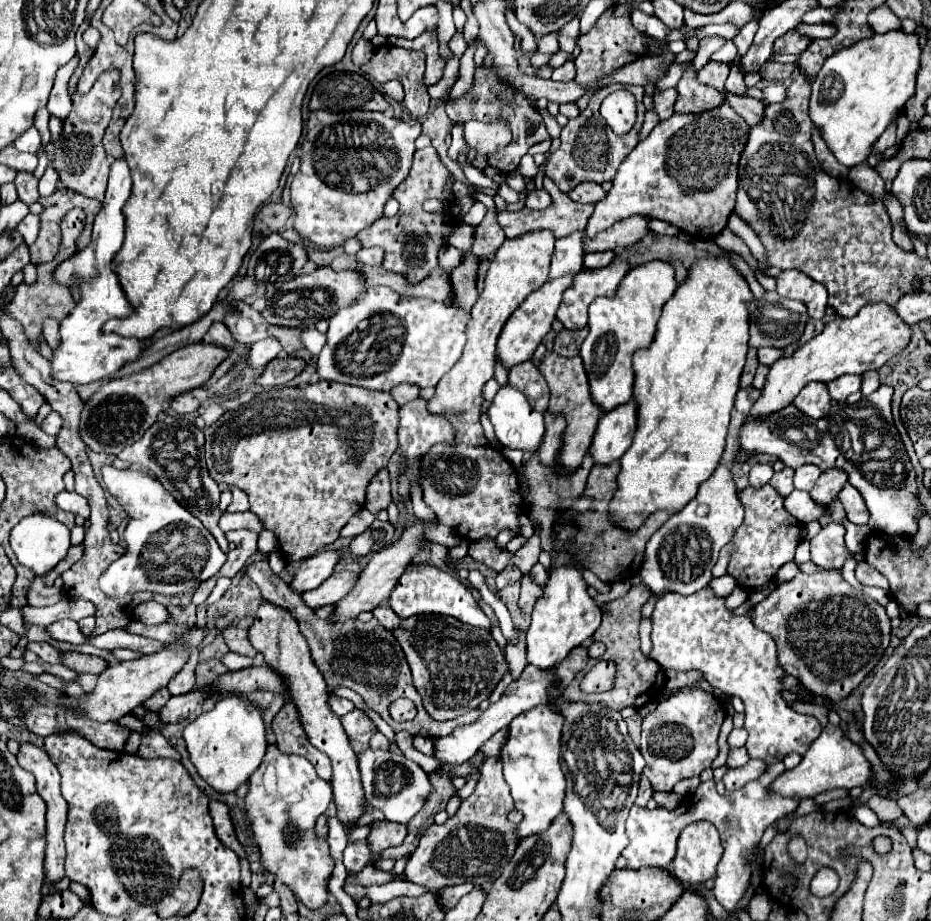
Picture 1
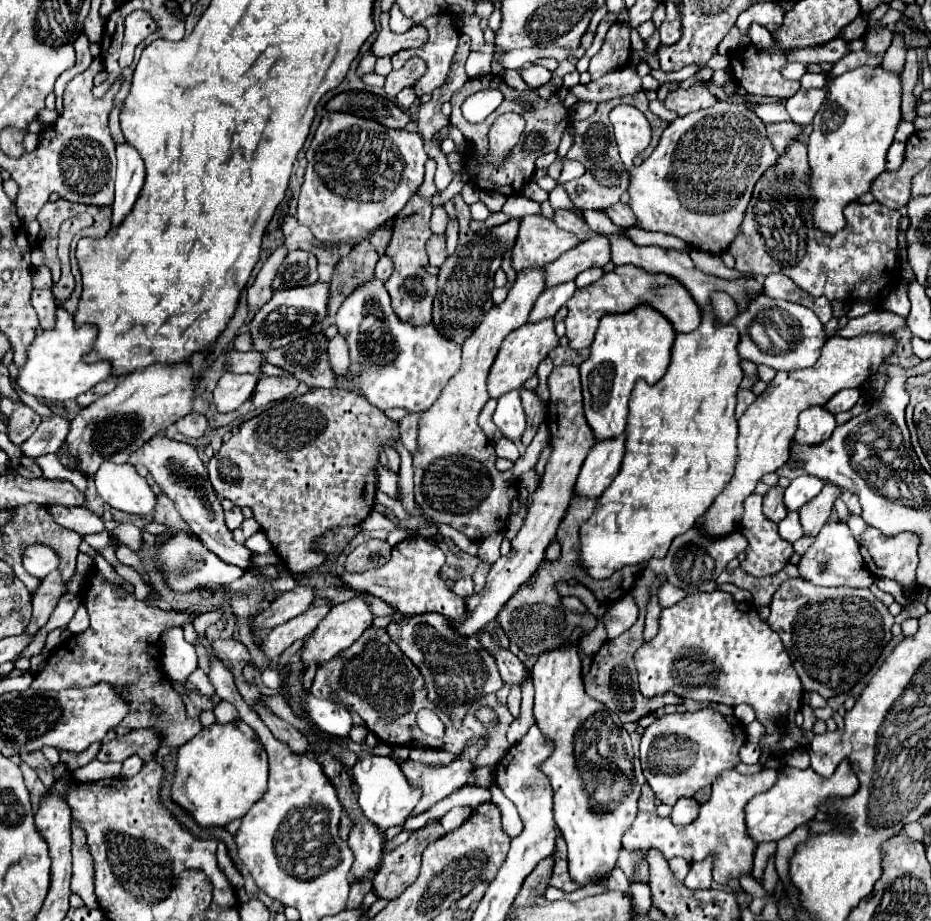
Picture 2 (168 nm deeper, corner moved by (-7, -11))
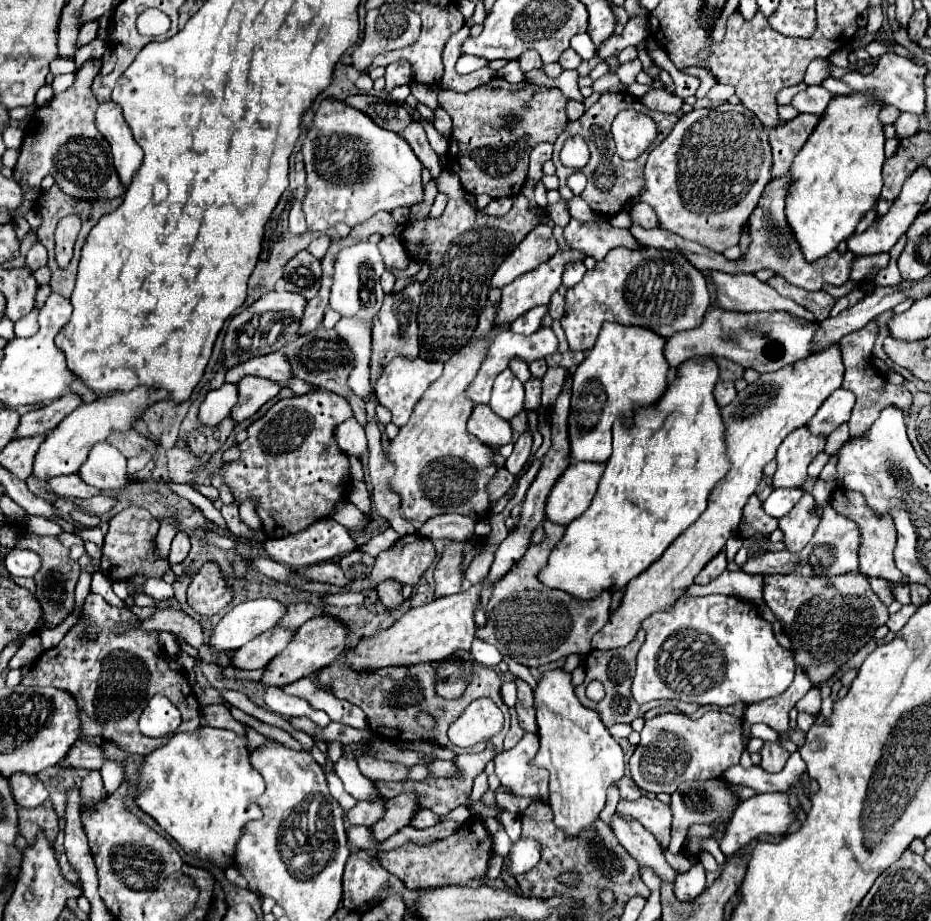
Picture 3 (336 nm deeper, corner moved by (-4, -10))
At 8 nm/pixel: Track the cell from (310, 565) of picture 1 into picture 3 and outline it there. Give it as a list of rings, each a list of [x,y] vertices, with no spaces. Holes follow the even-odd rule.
[[[265,597],[245,601],[233,607],[213,629],[211,647],[213,651],[235,651],[255,639],[257,635],[275,627],[285,617],[285,603]]]

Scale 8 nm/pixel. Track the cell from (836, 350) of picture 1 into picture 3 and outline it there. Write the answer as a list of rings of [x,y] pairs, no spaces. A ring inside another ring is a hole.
[[[831,345],[821,353],[809,355],[793,365],[785,365],[779,371],[761,375],[759,381],[739,391],[735,401],[721,409],[727,427],[727,453],[733,461],[731,471],[713,489],[705,513],[701,513],[701,517],[681,537],[677,537],[677,541],[673,541],[673,545],[665,551],[665,557],[655,561],[649,571],[641,573],[641,577],[629,581],[623,603],[609,617],[607,625],[595,633],[591,641],[593,649],[617,649],[628,645],[641,628],[643,619],[663,607],[671,607],[679,599],[683,589],[693,583],[693,577],[725,547],[727,539],[737,533],[743,507],[749,495],[755,493],[763,477],[763,467],[775,459],[783,439],[793,429],[811,421],[821,403],[841,387],[843,373],[845,367],[841,361],[841,349]]]

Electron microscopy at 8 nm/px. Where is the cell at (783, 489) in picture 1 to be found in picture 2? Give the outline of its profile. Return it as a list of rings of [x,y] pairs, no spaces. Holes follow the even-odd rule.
[[[772,486],[772,488],[766,492],[764,504],[762,504],[764,516],[766,516],[768,520],[776,522],[776,524],[782,522],[784,516],[788,514],[788,512],[784,510],[784,504],[782,504],[782,494],[784,494],[784,490],[782,490],[780,486]]]

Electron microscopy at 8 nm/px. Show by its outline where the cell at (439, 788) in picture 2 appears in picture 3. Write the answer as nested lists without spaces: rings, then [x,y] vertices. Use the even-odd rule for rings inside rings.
[[[399,793],[387,801],[387,813],[377,825],[373,825],[373,837],[377,841],[391,837],[403,829],[417,811],[417,793]]]

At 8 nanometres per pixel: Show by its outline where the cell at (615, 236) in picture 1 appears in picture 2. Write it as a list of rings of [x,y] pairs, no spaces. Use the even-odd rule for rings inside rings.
[[[592,238],[592,242],[582,242],[572,250],[564,252],[560,258],[544,266],[544,282],[546,288],[554,288],[558,284],[574,280],[580,272],[592,266],[604,266],[608,262],[608,238]]]

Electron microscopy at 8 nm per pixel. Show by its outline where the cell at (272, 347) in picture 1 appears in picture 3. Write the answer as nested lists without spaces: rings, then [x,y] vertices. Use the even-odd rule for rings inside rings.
[[[223,383],[219,389],[211,389],[205,397],[205,401],[199,407],[199,419],[213,427],[225,417],[229,417],[233,405],[237,403],[237,385],[235,383]]]

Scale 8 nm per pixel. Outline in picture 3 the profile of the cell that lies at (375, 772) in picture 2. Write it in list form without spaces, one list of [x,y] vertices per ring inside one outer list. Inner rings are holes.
[[[385,797],[357,801],[357,805],[347,813],[347,819],[353,825],[375,825],[381,819],[381,813],[385,813]]]

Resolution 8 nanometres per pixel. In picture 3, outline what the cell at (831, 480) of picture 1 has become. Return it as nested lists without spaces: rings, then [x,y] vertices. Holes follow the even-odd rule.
[[[805,493],[801,497],[801,501],[785,517],[779,519],[779,527],[785,533],[783,541],[785,541],[787,549],[793,553],[801,551],[809,543],[817,525],[819,525],[817,503],[811,493]]]

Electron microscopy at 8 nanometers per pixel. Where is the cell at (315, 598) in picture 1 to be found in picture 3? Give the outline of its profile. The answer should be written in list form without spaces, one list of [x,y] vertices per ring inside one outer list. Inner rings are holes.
[[[277,625],[277,629],[273,627],[269,633],[261,633],[261,637],[255,637],[249,645],[237,649],[231,657],[231,665],[241,669],[261,669],[281,653],[289,641],[293,641],[293,631]]]

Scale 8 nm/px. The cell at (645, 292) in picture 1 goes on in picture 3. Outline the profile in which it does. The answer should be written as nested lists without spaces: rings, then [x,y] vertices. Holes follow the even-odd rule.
[[[607,321],[601,327],[597,343],[587,351],[585,361],[573,375],[573,399],[569,413],[569,439],[571,439],[571,461],[607,461],[611,455],[611,427],[617,417],[629,415],[637,405],[651,405],[667,389],[669,363],[661,355],[665,337],[657,337],[651,329],[637,329],[633,325],[617,325]]]

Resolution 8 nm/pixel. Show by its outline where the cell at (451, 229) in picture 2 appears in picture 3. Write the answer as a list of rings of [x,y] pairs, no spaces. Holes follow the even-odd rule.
[[[438,193],[430,209],[429,217],[434,219],[439,218],[442,215],[446,207],[446,204],[447,204],[447,196],[445,194]]]

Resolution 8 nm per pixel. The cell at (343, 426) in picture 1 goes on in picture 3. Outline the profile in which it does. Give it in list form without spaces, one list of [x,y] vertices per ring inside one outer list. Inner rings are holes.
[[[313,389],[305,395],[295,395],[277,401],[261,419],[247,427],[247,439],[239,443],[239,459],[223,465],[221,479],[231,489],[237,503],[253,499],[257,503],[257,515],[263,523],[263,533],[269,539],[281,539],[295,535],[319,519],[327,519],[333,509],[349,499],[349,459],[337,445],[335,429],[343,421],[353,417],[353,409],[341,395],[325,389]]]

